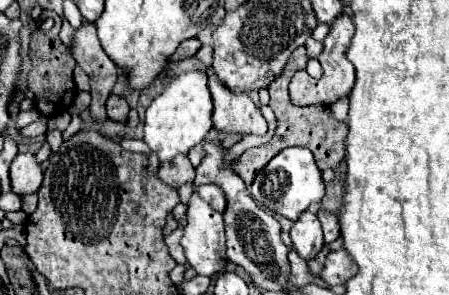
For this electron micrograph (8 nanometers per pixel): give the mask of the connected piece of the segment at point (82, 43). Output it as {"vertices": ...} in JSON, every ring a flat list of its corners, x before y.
{"vertices":[[85,22,75,32,71,50,73,50,77,64,91,78,91,106,89,106,91,118,97,126,103,126,105,122,109,122,109,116,105,112,105,102,117,80,117,70,115,70,113,60,105,54,105,50,99,44,95,24]]}

